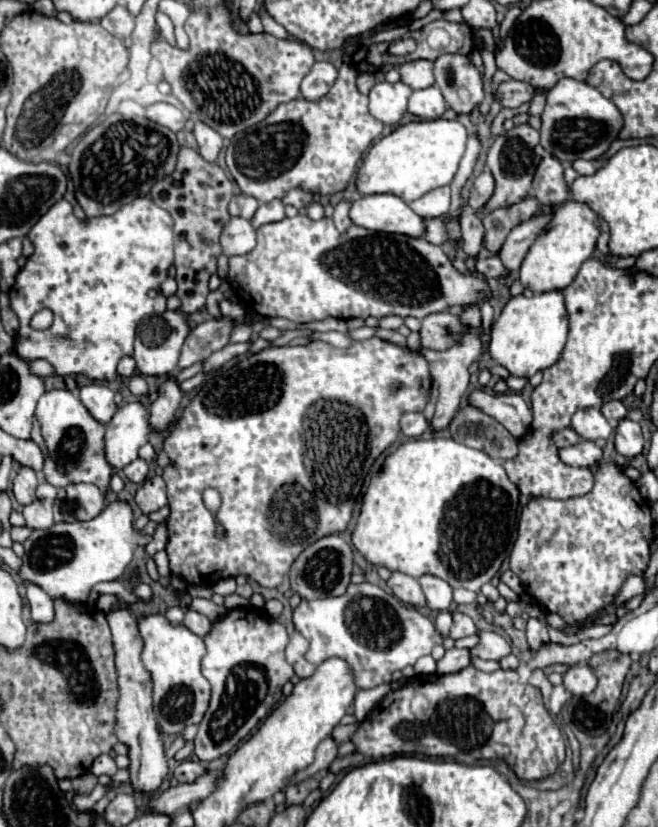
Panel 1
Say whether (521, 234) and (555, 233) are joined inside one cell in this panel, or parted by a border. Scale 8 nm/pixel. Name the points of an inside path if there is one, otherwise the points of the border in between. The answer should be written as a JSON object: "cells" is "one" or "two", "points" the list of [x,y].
{"cells":"two","points":[[515,276],[534,241],[542,233],[545,233],[546,227],[553,217],[553,212]]}

